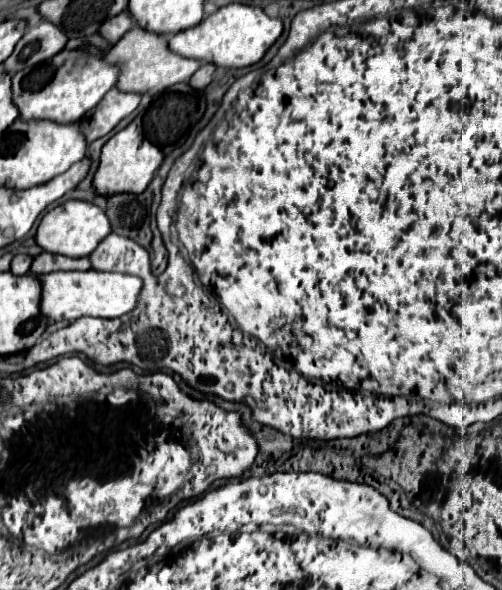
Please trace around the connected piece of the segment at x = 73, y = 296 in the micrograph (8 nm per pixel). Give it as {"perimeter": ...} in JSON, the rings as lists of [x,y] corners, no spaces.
{"perimeter":[[[86,270],[86,272],[52,272],[40,276],[44,284],[42,296],[42,312],[52,320],[76,320],[82,316],[94,318],[120,318],[126,312],[134,310],[138,298],[142,294],[142,278],[130,274],[116,274],[116,272],[100,272],[100,270]]]}

